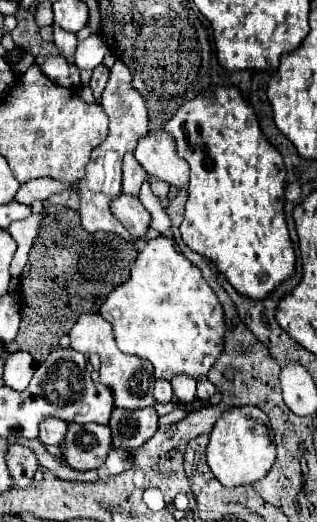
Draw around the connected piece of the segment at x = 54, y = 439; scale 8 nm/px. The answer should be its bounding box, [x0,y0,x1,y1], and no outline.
[40,418,68,446]

